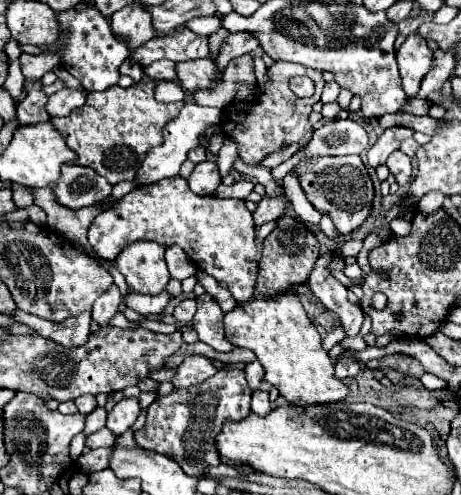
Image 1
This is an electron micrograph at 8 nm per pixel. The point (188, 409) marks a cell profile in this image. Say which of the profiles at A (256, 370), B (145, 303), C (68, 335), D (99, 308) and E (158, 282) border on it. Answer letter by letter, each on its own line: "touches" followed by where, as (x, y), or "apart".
A: touches (247, 382)
B: apart
C: apart
D: apart
E: apart

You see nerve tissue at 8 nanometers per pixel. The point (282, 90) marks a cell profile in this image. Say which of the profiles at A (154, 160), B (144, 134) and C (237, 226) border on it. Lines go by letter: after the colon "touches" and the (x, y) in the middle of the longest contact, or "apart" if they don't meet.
A: touches (221, 117)
B: apart
C: apart

